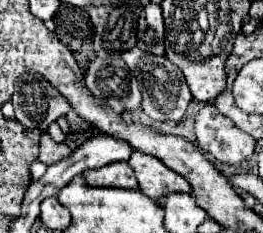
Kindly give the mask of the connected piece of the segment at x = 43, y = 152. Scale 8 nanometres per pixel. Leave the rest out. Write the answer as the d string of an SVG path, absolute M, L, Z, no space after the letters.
M45 134L45 136L43 136L43 144L41 144L41 148L39 148L39 158L37 158L37 160L45 162L47 166L51 166L51 164L67 158L67 154L71 156L71 152L73 152L73 150L71 150L67 144L63 144L63 142L57 144L57 142L51 140L49 134Z

